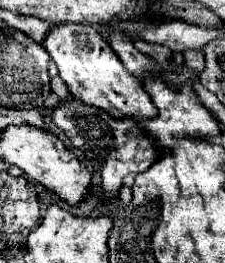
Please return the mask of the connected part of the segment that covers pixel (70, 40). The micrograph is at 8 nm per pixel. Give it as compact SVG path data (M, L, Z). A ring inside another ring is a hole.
M56 24L42 46L58 66L58 76L68 84L72 96L84 104L104 108L114 118L152 118L158 114L142 82L130 74L108 42L90 24Z

